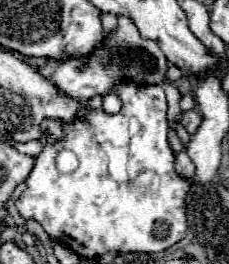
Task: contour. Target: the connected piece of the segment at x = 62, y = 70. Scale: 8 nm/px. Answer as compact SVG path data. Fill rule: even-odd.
M126 16L118 18L116 30L108 32L102 44L86 54L86 56L72 56L64 64L56 68L52 74L52 82L58 86L60 92L66 96L78 98L78 100L88 100L94 96L106 96L112 94L116 84L122 80L138 80L138 84L158 84L162 86L166 82L168 74L168 60L160 46L154 40L142 38L140 32L136 30L134 22Z

